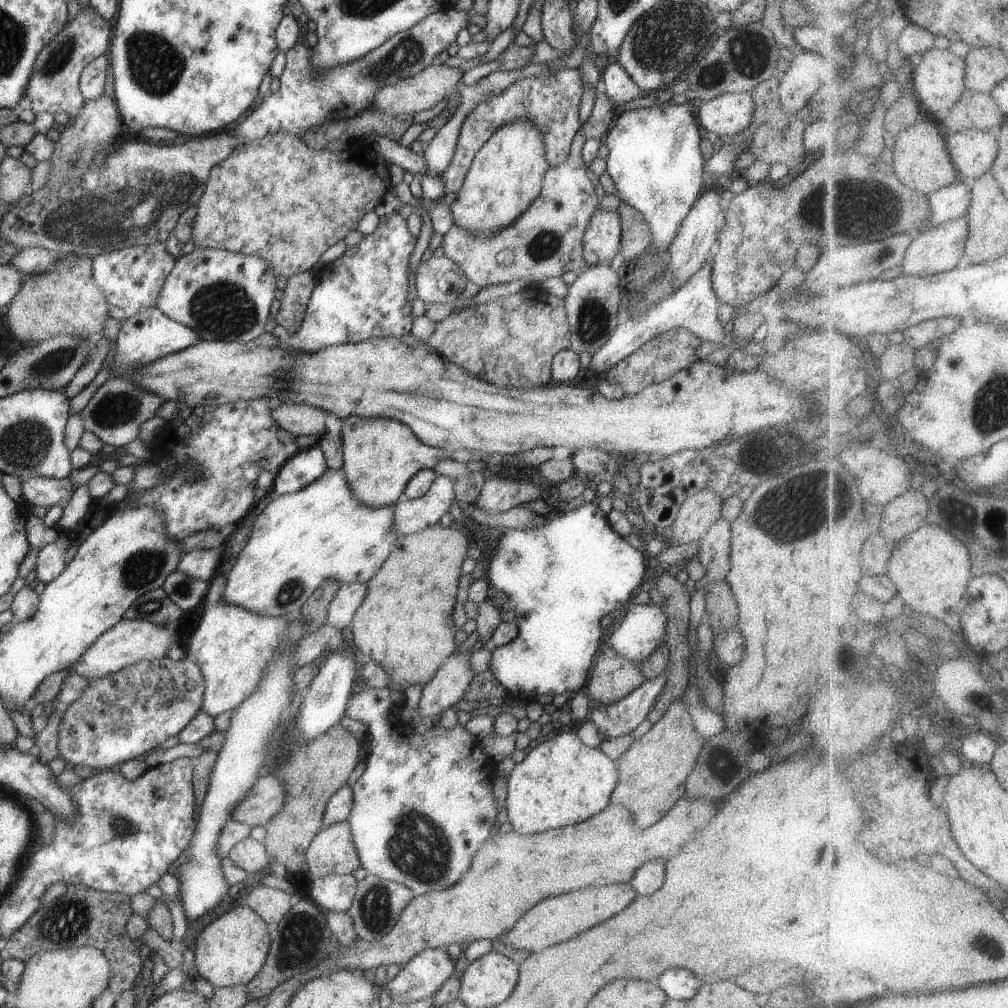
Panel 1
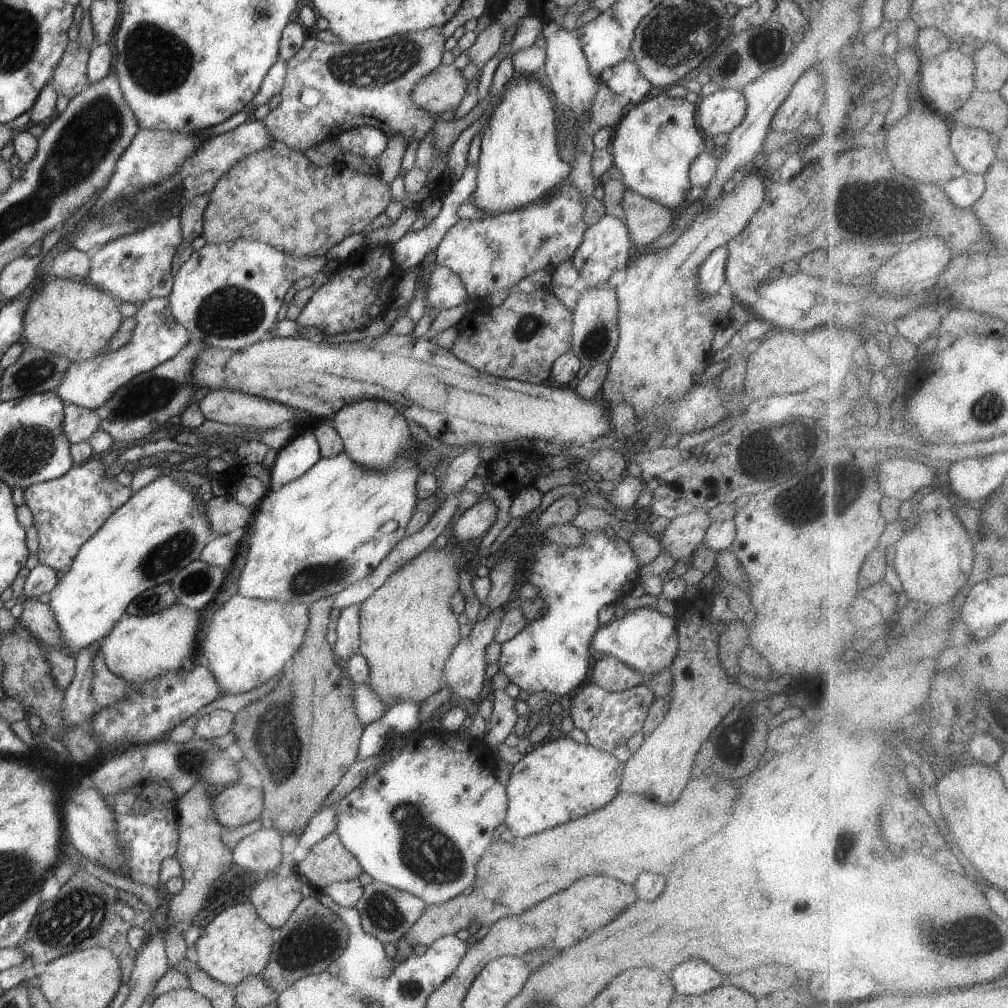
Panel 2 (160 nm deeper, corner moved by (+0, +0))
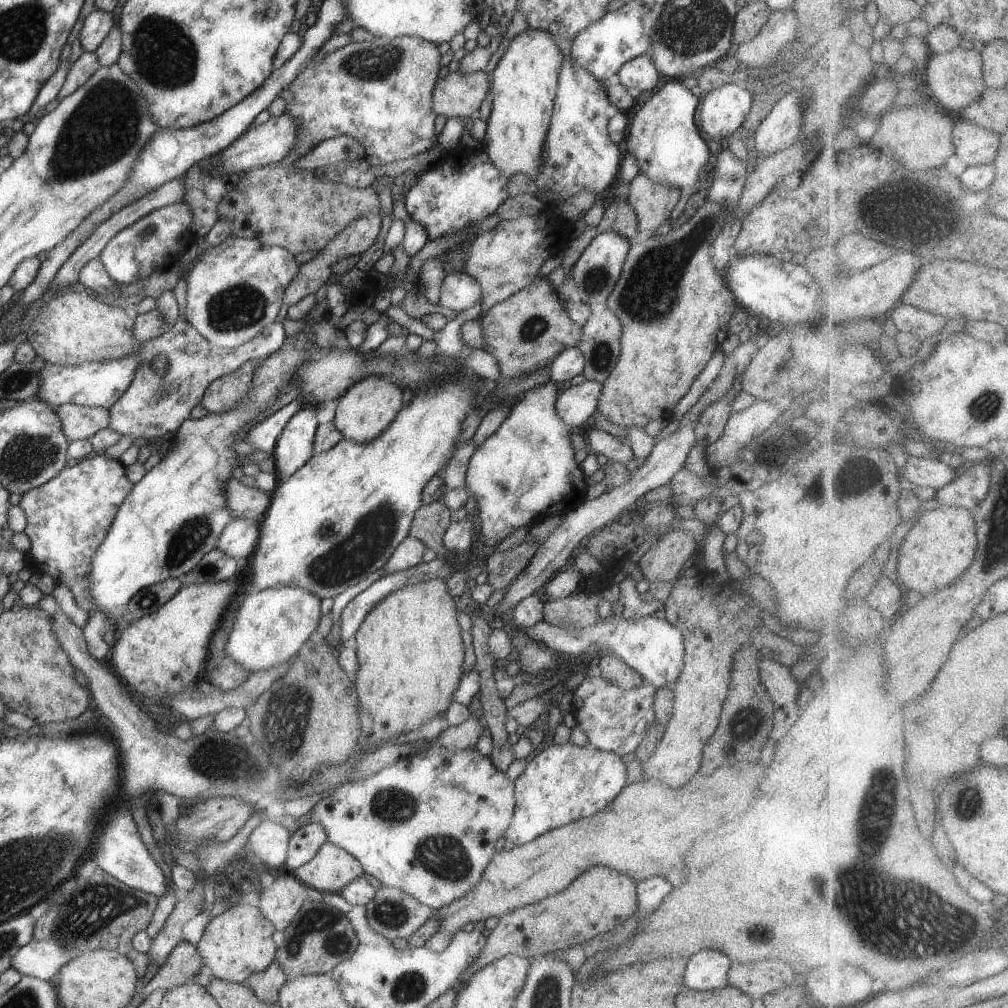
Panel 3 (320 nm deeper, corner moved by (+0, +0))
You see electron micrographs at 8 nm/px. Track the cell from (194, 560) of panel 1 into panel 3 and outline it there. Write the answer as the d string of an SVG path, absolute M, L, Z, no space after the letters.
M232 519L220 534L217 547L229 557L250 560L255 553L261 524L254 519Z

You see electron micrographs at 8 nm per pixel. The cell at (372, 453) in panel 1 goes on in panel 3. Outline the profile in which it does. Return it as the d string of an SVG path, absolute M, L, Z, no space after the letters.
M371 374L355 382L344 394L338 397L333 423L343 434L343 438L352 439L359 443L370 442L382 434L383 430L397 417L404 402L403 390L390 378Z

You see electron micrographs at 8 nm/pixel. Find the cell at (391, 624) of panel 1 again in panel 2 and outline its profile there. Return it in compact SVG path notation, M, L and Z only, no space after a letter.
M432 544L416 559L398 569L374 594L361 602L359 653L364 656L369 666L365 683L388 709L398 701L421 704L445 686L446 661L454 647L462 640L458 616L451 607L451 598L459 590L459 570L462 569L462 563L450 550L448 547L436 550Z

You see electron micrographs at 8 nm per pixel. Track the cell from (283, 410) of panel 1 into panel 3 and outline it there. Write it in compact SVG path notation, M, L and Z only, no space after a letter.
M244 368L242 376L234 371L217 378L206 388L201 405L209 413L221 413L239 405L242 401L247 401L247 390L252 377L252 372Z

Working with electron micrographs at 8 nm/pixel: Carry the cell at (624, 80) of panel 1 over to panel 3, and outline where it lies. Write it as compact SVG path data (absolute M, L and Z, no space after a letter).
M649 53L628 61L617 74L627 89L638 88L640 92L652 90L661 76Z

